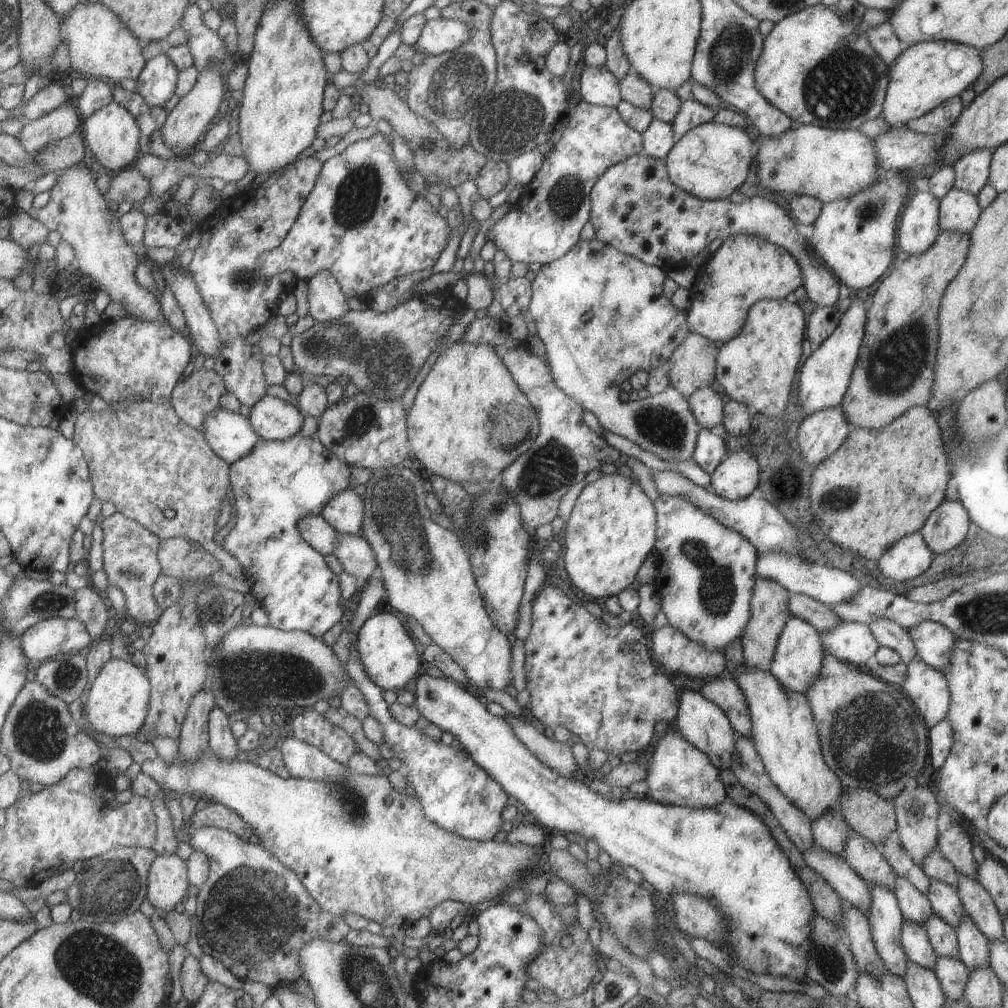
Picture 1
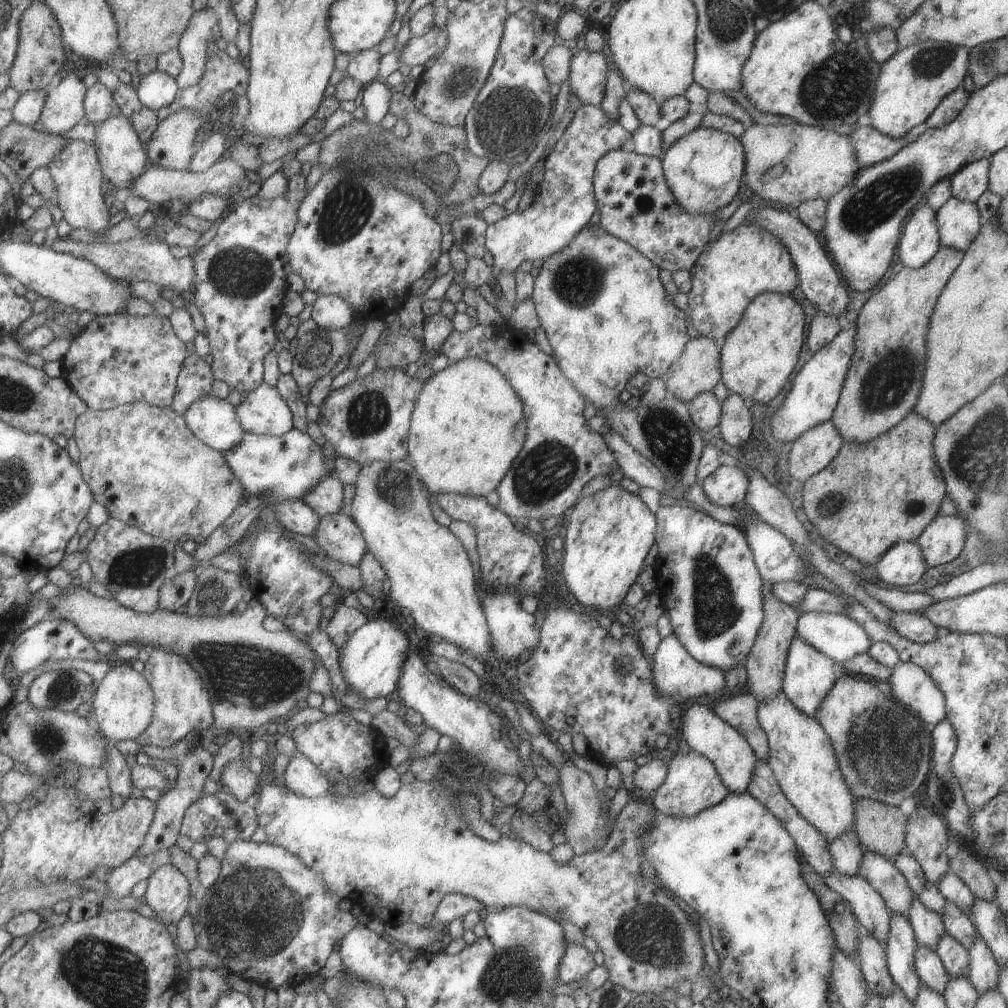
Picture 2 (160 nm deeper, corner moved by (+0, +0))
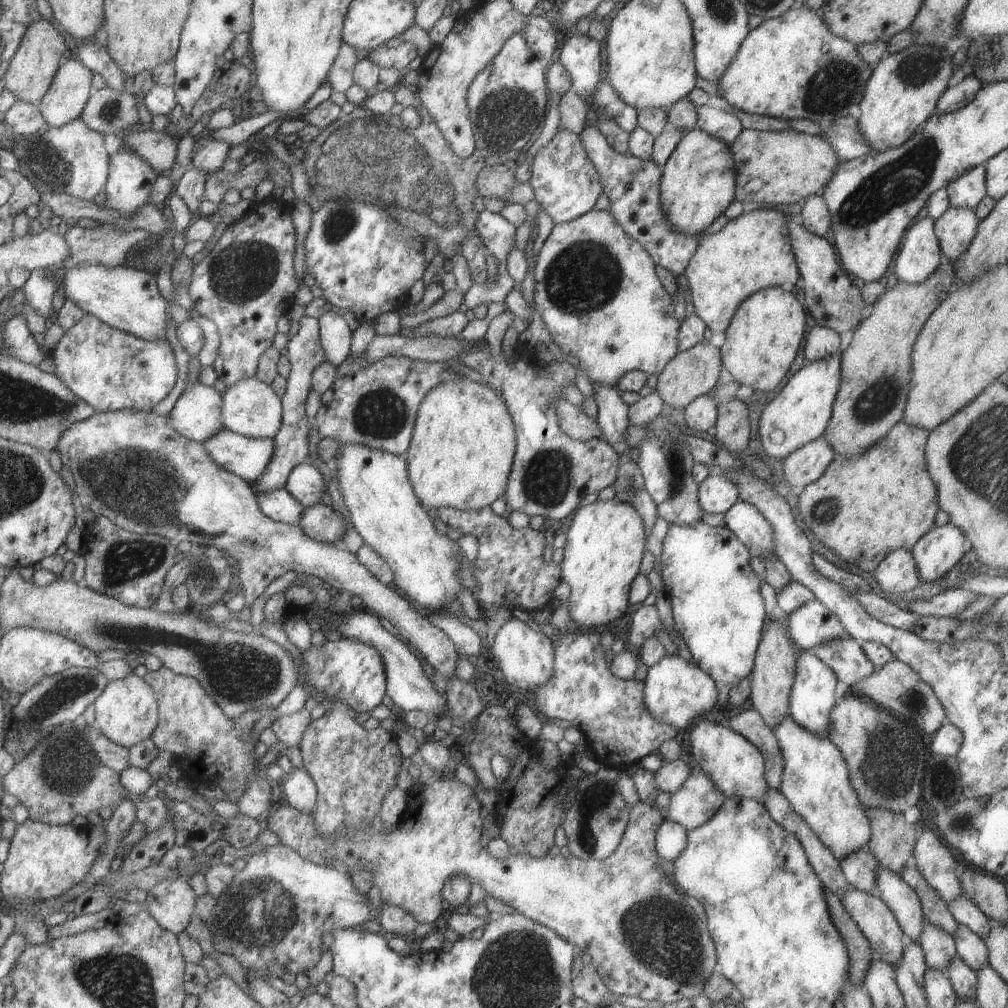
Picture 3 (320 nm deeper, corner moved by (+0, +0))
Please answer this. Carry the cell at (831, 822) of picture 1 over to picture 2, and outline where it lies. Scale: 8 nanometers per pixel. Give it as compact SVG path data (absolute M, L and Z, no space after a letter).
M847 831L835 840L827 841L834 869L847 876L859 875L859 865L863 858L863 846L853 831Z

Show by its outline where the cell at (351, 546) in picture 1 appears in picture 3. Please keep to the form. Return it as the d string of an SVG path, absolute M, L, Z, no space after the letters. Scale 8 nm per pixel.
M311 504L303 510L298 526L311 540L323 544L339 545L345 534L345 520L323 504Z

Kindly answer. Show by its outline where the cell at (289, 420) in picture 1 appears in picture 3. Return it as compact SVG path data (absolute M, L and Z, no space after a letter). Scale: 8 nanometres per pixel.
M251 377L235 382L235 385L227 387L220 396L223 400L221 422L226 430L248 438L273 438L279 432L282 407L280 397L273 392L270 385Z

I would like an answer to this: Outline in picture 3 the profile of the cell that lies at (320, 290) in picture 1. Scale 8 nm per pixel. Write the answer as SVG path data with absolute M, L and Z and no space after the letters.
M331 310L323 312L317 322L323 356L328 364L337 367L349 355L353 323Z

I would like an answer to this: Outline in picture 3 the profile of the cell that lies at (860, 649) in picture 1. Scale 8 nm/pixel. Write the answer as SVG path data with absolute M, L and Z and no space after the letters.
M816 599L801 604L786 620L789 639L798 649L812 651L823 642L849 636L839 618Z

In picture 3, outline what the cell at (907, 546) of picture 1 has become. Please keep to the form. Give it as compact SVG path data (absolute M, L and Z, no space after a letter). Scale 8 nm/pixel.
M899 548L889 552L875 568L872 576L879 588L892 596L892 599L901 598L903 593L912 590L921 581L913 554L910 550Z

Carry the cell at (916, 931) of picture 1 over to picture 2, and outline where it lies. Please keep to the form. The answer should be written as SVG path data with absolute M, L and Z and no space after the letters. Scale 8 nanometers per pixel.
M918 945L914 952L914 967L920 984L942 996L949 976L935 951Z

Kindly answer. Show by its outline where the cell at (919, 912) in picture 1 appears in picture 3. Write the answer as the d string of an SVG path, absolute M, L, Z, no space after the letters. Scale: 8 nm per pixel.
M926 919L919 934L919 947L923 952L926 968L946 973L949 962L956 958L956 949L951 934L943 932Z

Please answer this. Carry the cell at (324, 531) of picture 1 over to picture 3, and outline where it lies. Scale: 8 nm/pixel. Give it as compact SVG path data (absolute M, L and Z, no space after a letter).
M284 487L271 492L257 492L256 502L264 516L281 524L298 525L305 510Z

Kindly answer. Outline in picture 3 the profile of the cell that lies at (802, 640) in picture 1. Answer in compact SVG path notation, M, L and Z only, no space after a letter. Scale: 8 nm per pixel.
M797 649L796 653L795 676L793 676L788 699L789 715L797 722L797 726L805 728L807 732L819 738L826 738L827 728L829 728L829 712L831 712L831 706L837 702L835 701L837 678L833 670L825 666L812 651Z

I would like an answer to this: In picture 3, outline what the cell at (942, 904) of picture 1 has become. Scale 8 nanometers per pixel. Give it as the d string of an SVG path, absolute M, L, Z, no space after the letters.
M957 924L957 930L952 935L956 955L971 968L971 970L979 970L985 964L988 964L988 952L984 944L984 940L979 938L967 928Z

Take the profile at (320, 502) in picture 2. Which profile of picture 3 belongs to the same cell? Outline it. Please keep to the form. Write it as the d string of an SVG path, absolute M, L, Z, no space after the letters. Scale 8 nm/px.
M301 462L289 472L284 488L303 508L309 508L311 504L319 504L327 486L323 481L323 474L311 464Z

